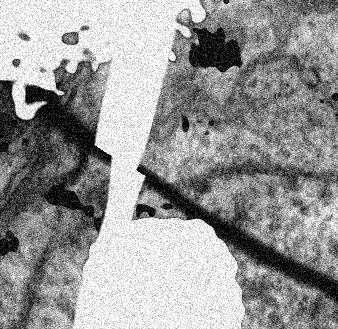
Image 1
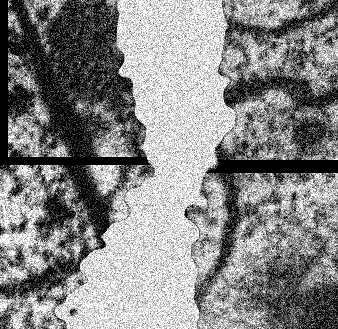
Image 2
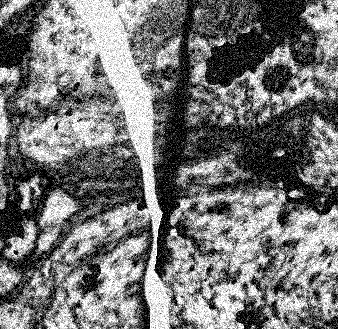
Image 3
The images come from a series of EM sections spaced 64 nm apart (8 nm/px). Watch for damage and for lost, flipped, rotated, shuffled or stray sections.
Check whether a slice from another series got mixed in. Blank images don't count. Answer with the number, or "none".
2

